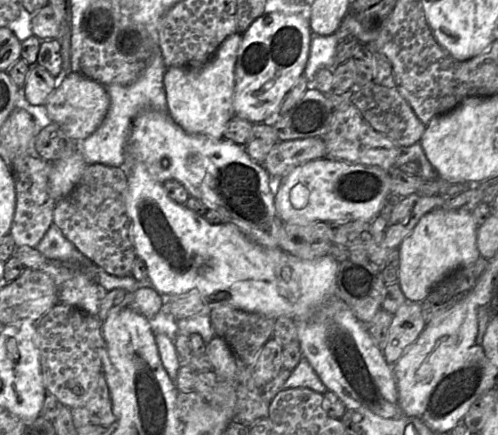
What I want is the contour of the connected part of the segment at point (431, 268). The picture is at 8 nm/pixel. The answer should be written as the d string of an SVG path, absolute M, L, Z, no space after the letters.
M436 208L425 214L398 247L400 263L398 284L407 301L422 302L432 288L449 274L474 263L481 255L477 248L477 224L470 211L449 211Z

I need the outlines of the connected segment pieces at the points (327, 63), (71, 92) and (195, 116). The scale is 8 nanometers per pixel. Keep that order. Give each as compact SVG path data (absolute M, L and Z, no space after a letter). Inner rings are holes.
M312 33L309 57L304 70L308 83L313 82L320 69L334 67L338 44L339 41L334 34L322 36Z
M72 72L49 97L45 104L47 116L74 141L81 143L93 134L101 125L110 107L110 98L106 87L89 79L81 73Z
M242 34L228 36L214 56L198 69L169 67L164 75L166 108L171 120L189 134L203 134L214 140L224 139L224 131L235 116L233 95L235 67Z

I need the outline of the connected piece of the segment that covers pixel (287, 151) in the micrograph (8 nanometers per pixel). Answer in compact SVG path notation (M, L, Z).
M322 137L284 141L278 142L271 149L262 166L270 176L280 179L294 168L326 156Z

